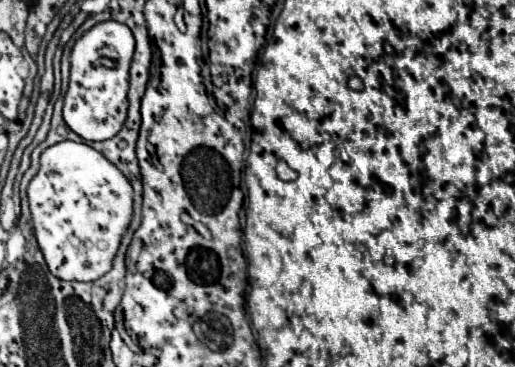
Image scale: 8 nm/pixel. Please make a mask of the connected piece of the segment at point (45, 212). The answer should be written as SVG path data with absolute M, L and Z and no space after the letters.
M72 140L46 148L40 156L40 170L28 186L28 202L48 270L60 280L78 282L104 276L112 268L120 240L130 226L132 196L128 178L98 150Z

